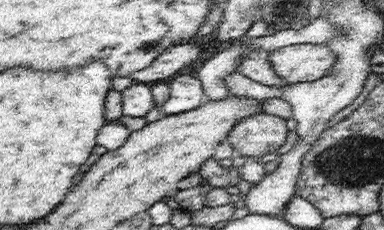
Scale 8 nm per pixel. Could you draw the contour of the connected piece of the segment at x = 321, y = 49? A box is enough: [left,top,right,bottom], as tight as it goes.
[269,43,336,84]

